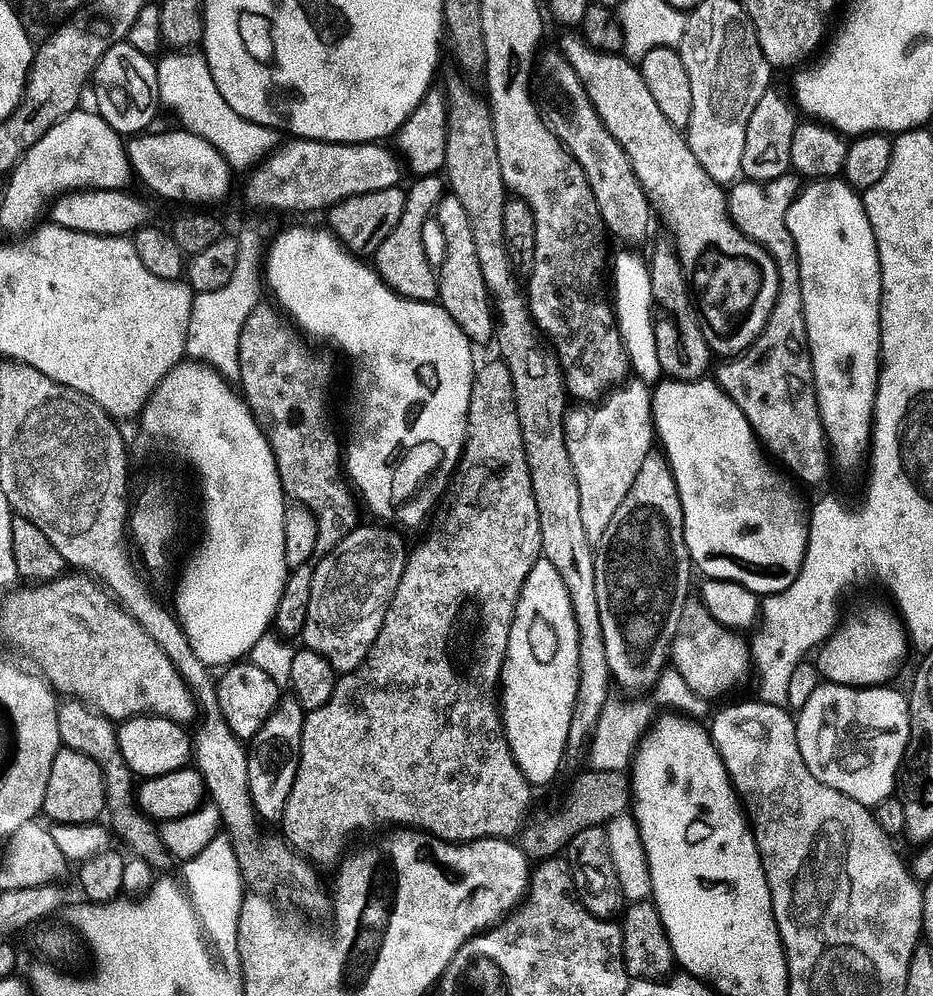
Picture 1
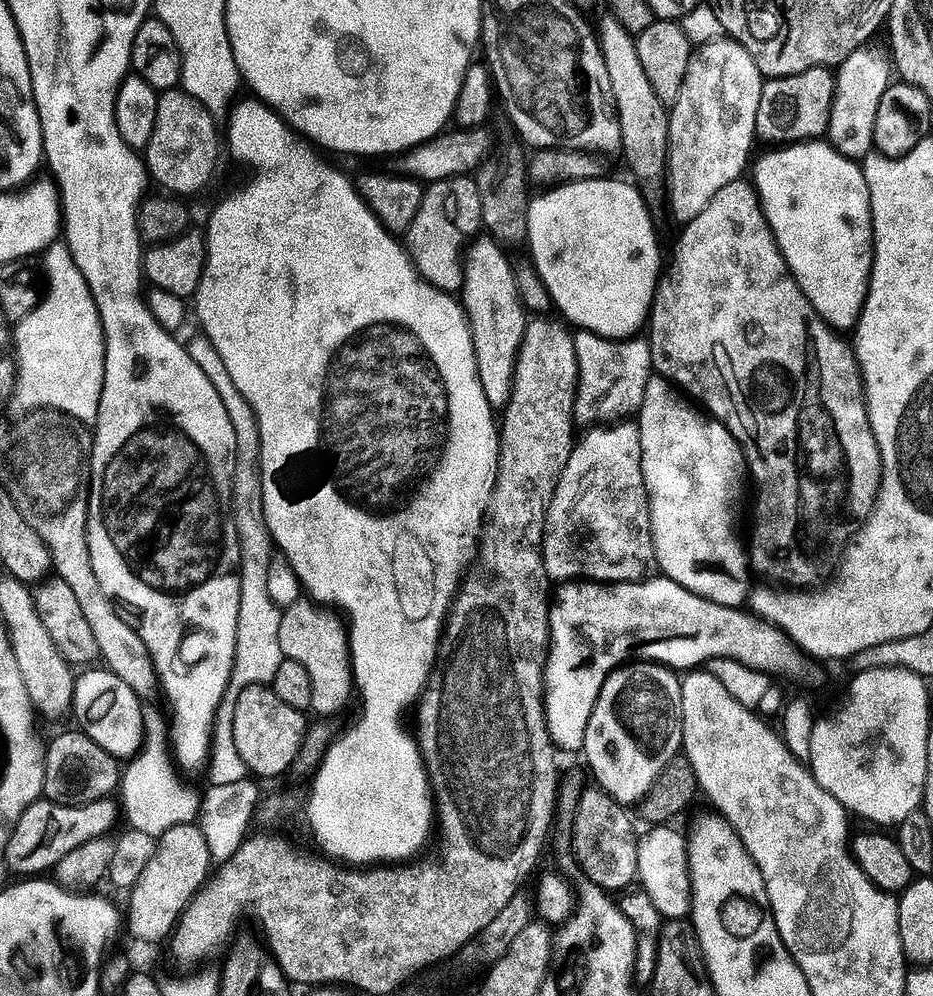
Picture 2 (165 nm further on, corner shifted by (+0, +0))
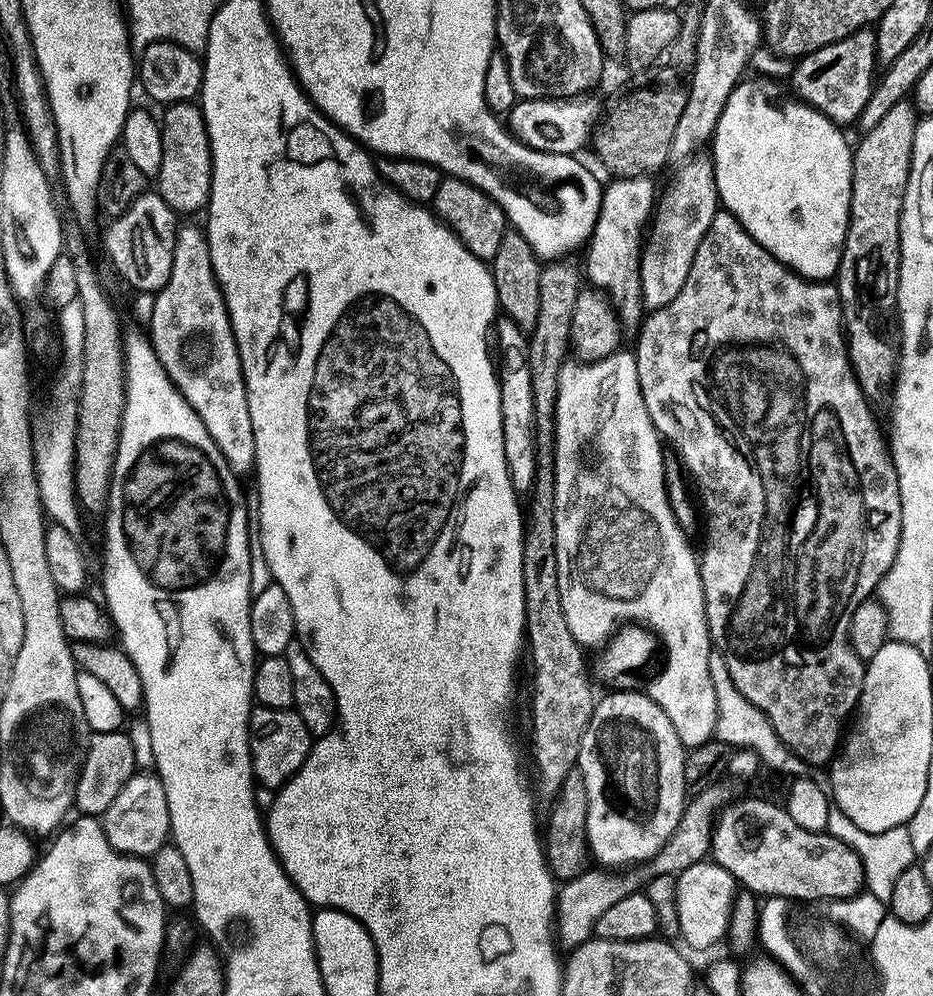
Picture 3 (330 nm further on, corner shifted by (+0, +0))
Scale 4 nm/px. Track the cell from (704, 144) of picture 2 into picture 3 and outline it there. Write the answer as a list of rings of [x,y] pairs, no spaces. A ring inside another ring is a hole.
[[[693,159],[679,165],[668,188],[669,199],[661,199],[652,222],[641,262],[642,301],[649,311],[665,308],[681,293],[693,268],[698,247],[709,233],[720,211],[720,195],[716,185],[716,165],[707,159]]]

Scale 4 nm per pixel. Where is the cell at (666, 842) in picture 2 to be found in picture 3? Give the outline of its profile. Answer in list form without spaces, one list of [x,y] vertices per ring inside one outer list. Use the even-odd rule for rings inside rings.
[[[714,862],[690,866],[690,870],[681,872],[676,882],[676,901],[678,922],[682,922],[680,935],[683,943],[688,943],[696,952],[708,952],[718,947],[729,935],[737,899],[736,879]]]

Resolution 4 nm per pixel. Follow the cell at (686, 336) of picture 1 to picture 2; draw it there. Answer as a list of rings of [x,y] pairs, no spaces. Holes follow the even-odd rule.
[[[604,14],[598,24],[598,39],[602,58],[606,62],[606,71],[610,74],[610,86],[614,90],[616,113],[620,119],[622,130],[622,156],[628,159],[628,168],[633,172],[635,183],[645,193],[647,200],[654,204],[658,196],[656,191],[666,184],[668,170],[668,139],[670,138],[670,112],[654,94],[654,86],[650,86],[650,78],[646,78],[646,70],[642,70],[642,62],[638,58],[636,37],[622,26],[610,14]]]

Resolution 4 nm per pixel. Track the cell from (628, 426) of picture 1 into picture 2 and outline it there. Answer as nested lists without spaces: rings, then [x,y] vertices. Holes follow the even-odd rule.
[[[577,331],[573,340],[579,362],[579,386],[576,388],[575,410],[573,421],[584,428],[597,424],[610,424],[629,417],[631,411],[637,411],[645,398],[646,386],[654,375],[653,354],[651,343],[640,336],[627,340],[610,340],[586,331]]]

